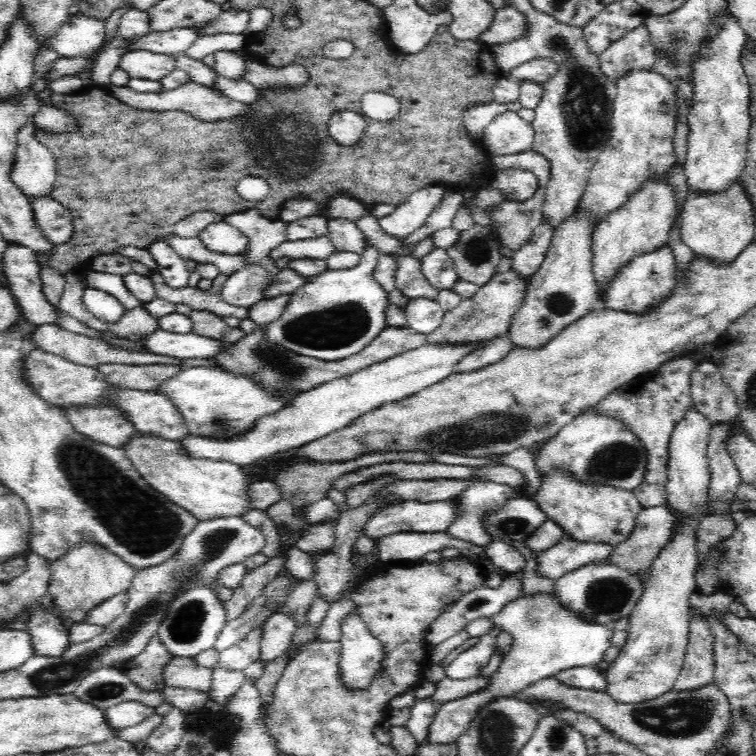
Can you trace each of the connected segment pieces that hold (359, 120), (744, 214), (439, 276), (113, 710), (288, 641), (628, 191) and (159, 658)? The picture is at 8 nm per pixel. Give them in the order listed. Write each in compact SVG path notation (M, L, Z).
M352 110L336 112L327 124L328 134L333 143L352 146L360 140L367 123L362 115Z
M742 180L720 194L696 193L689 188L680 220L680 236L684 244L697 256L717 264L734 262L755 239L755 212Z
M438 246L419 260L424 277L439 290L451 289L459 279L452 258L448 256L447 251Z
M126 700L103 711L106 722L114 730L120 731L123 728L128 728L128 726L140 724L140 722L156 712L151 706L137 700Z
M278 611L270 616L262 633L260 660L270 662L284 655L292 646L292 636L296 632L296 626L295 620L286 612Z
M636 70L616 82L617 94L613 105L611 137L598 155L590 174L588 186L579 202L579 210L593 216L596 226L614 210L624 206L649 179L662 179L676 163L674 153L674 130L678 104L674 87L668 79L654 73L654 70Z
M154 634L144 648L144 652L134 659L130 659L128 667L124 672L128 678L138 684L142 690L153 690L163 694L164 670L173 660L168 650L157 634Z

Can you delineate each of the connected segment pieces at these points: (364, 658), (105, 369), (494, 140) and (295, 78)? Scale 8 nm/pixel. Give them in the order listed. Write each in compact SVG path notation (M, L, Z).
M357 608L341 619L341 683L349 690L364 690L382 669L384 645L372 636Z
M101 364L98 372L104 380L123 389L152 391L164 381L172 380L183 366L172 364Z
M507 111L485 127L480 143L490 156L506 156L532 149L534 138L532 125L517 112Z
M254 58L245 62L244 81L260 91L274 90L274 88L300 88L309 80L308 71L300 65L276 68Z

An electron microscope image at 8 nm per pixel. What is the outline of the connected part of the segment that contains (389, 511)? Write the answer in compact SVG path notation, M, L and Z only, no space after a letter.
M455 499L436 502L408 500L384 507L367 521L363 531L364 536L373 541L378 541L398 532L446 532L454 524L454 520L458 518L458 515L459 508L455 504Z

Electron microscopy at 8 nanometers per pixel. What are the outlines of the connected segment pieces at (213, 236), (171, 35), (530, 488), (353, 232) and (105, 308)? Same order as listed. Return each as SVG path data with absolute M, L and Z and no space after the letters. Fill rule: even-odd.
M222 220L210 223L199 234L202 244L208 250L230 256L244 256L250 250L250 239L232 224Z
M176 28L172 30L146 33L142 37L133 38L130 51L146 50L162 55L176 55L185 52L199 38L193 28Z
M522 446L522 448L516 448L514 452L504 456L502 458L502 464L517 468L526 479L524 486L524 496L534 500L536 496L536 490L540 488L540 476L536 470L535 465L536 450Z
M328 217L328 236L336 249L349 250L362 255L368 248L366 235L358 229L355 222L345 218Z
M86 286L82 296L88 312L104 323L119 322L123 318L122 314L126 312L126 307L118 299L103 290Z

